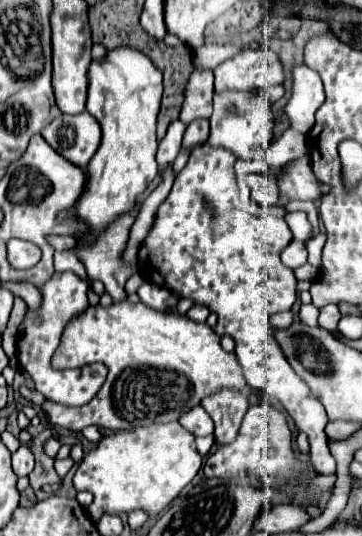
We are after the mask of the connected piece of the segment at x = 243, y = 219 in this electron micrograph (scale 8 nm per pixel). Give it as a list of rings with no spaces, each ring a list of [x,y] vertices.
[[[203,145],[191,153],[169,197],[159,205],[155,221],[139,247],[139,271],[149,283],[189,297],[219,315],[215,331],[235,339],[235,355],[249,387],[263,389],[281,401],[297,429],[309,435],[309,459],[317,473],[333,475],[335,459],[325,435],[325,409],[287,363],[267,321],[269,315],[291,309],[297,299],[297,279],[279,259],[279,253],[293,241],[285,223],[285,207],[291,201],[320,200],[329,193],[330,187],[317,183],[309,157],[299,157],[277,171],[277,205],[263,207],[259,203],[245,203],[239,195],[233,163],[235,157],[221,147]]]

